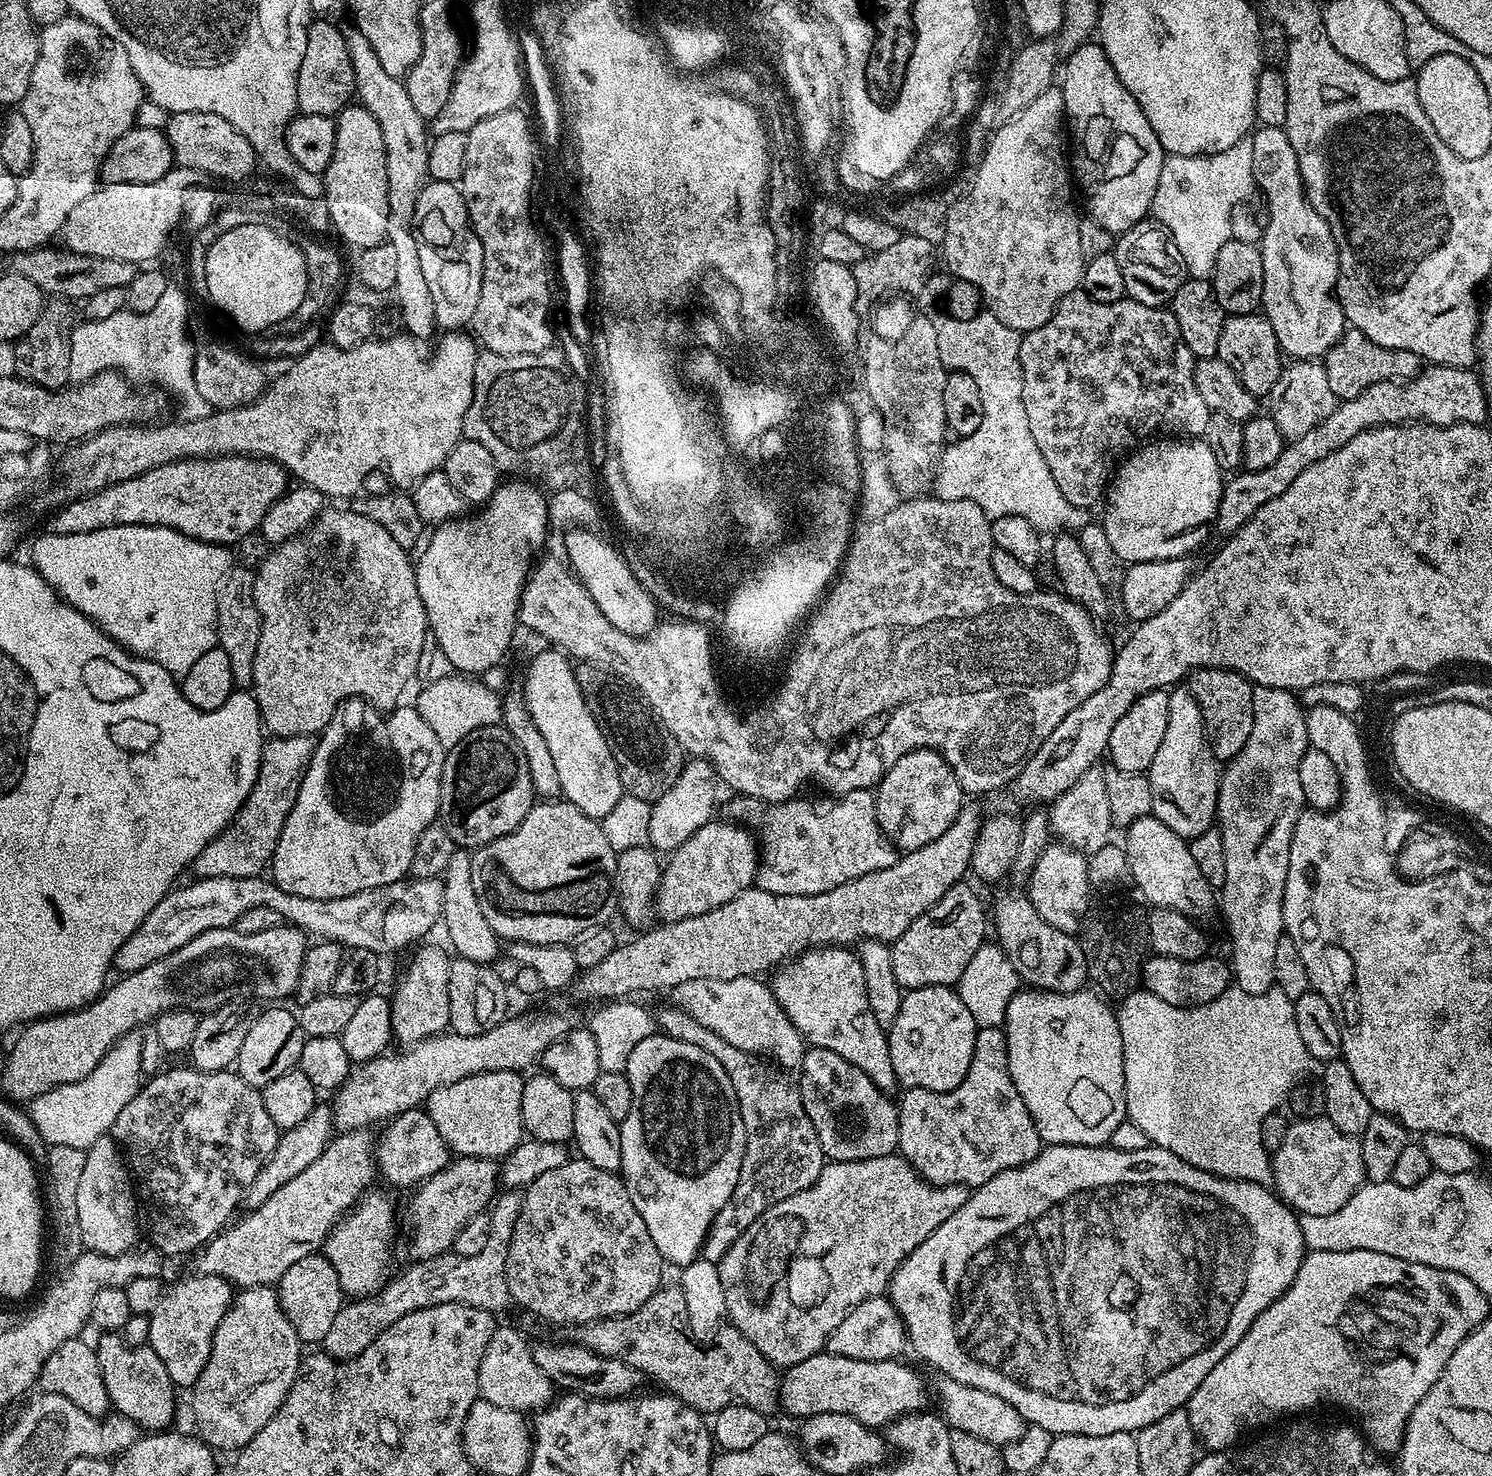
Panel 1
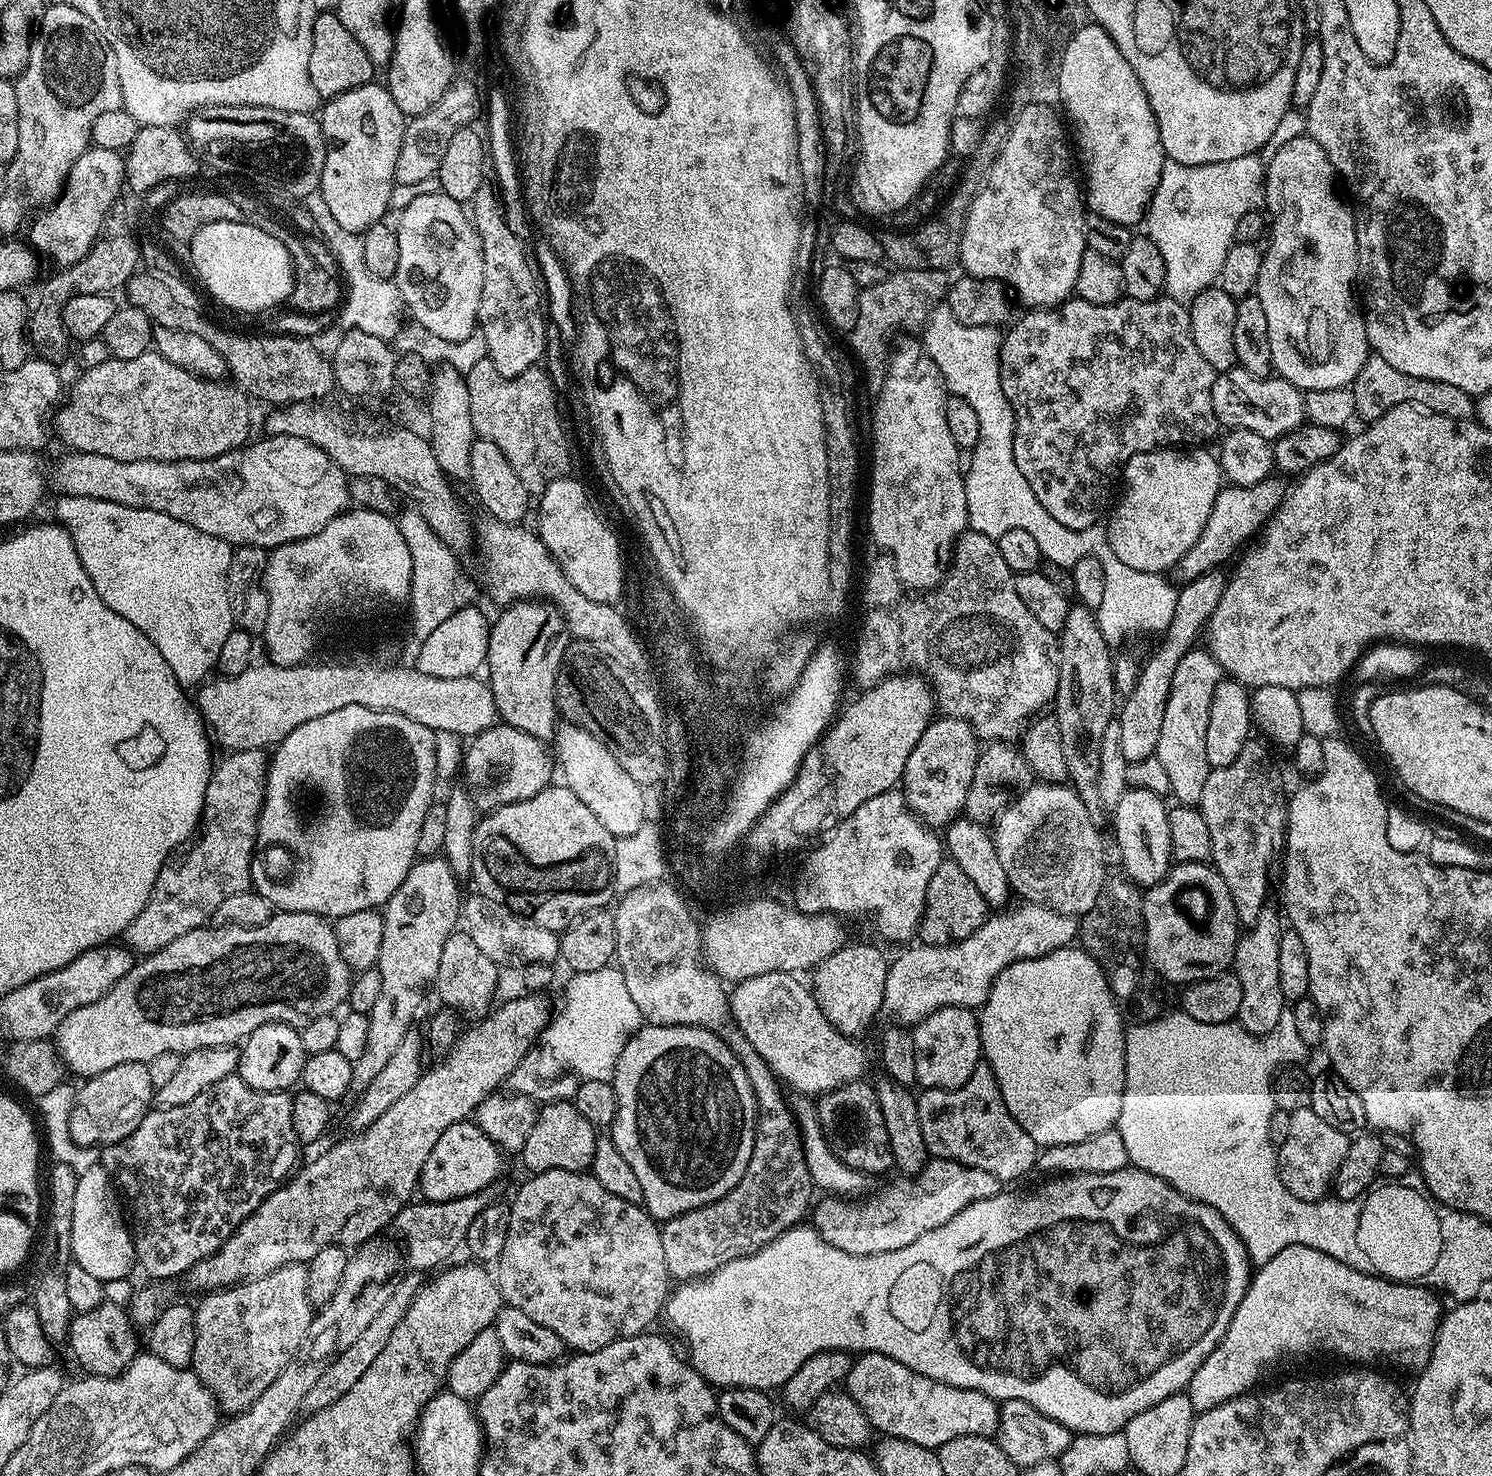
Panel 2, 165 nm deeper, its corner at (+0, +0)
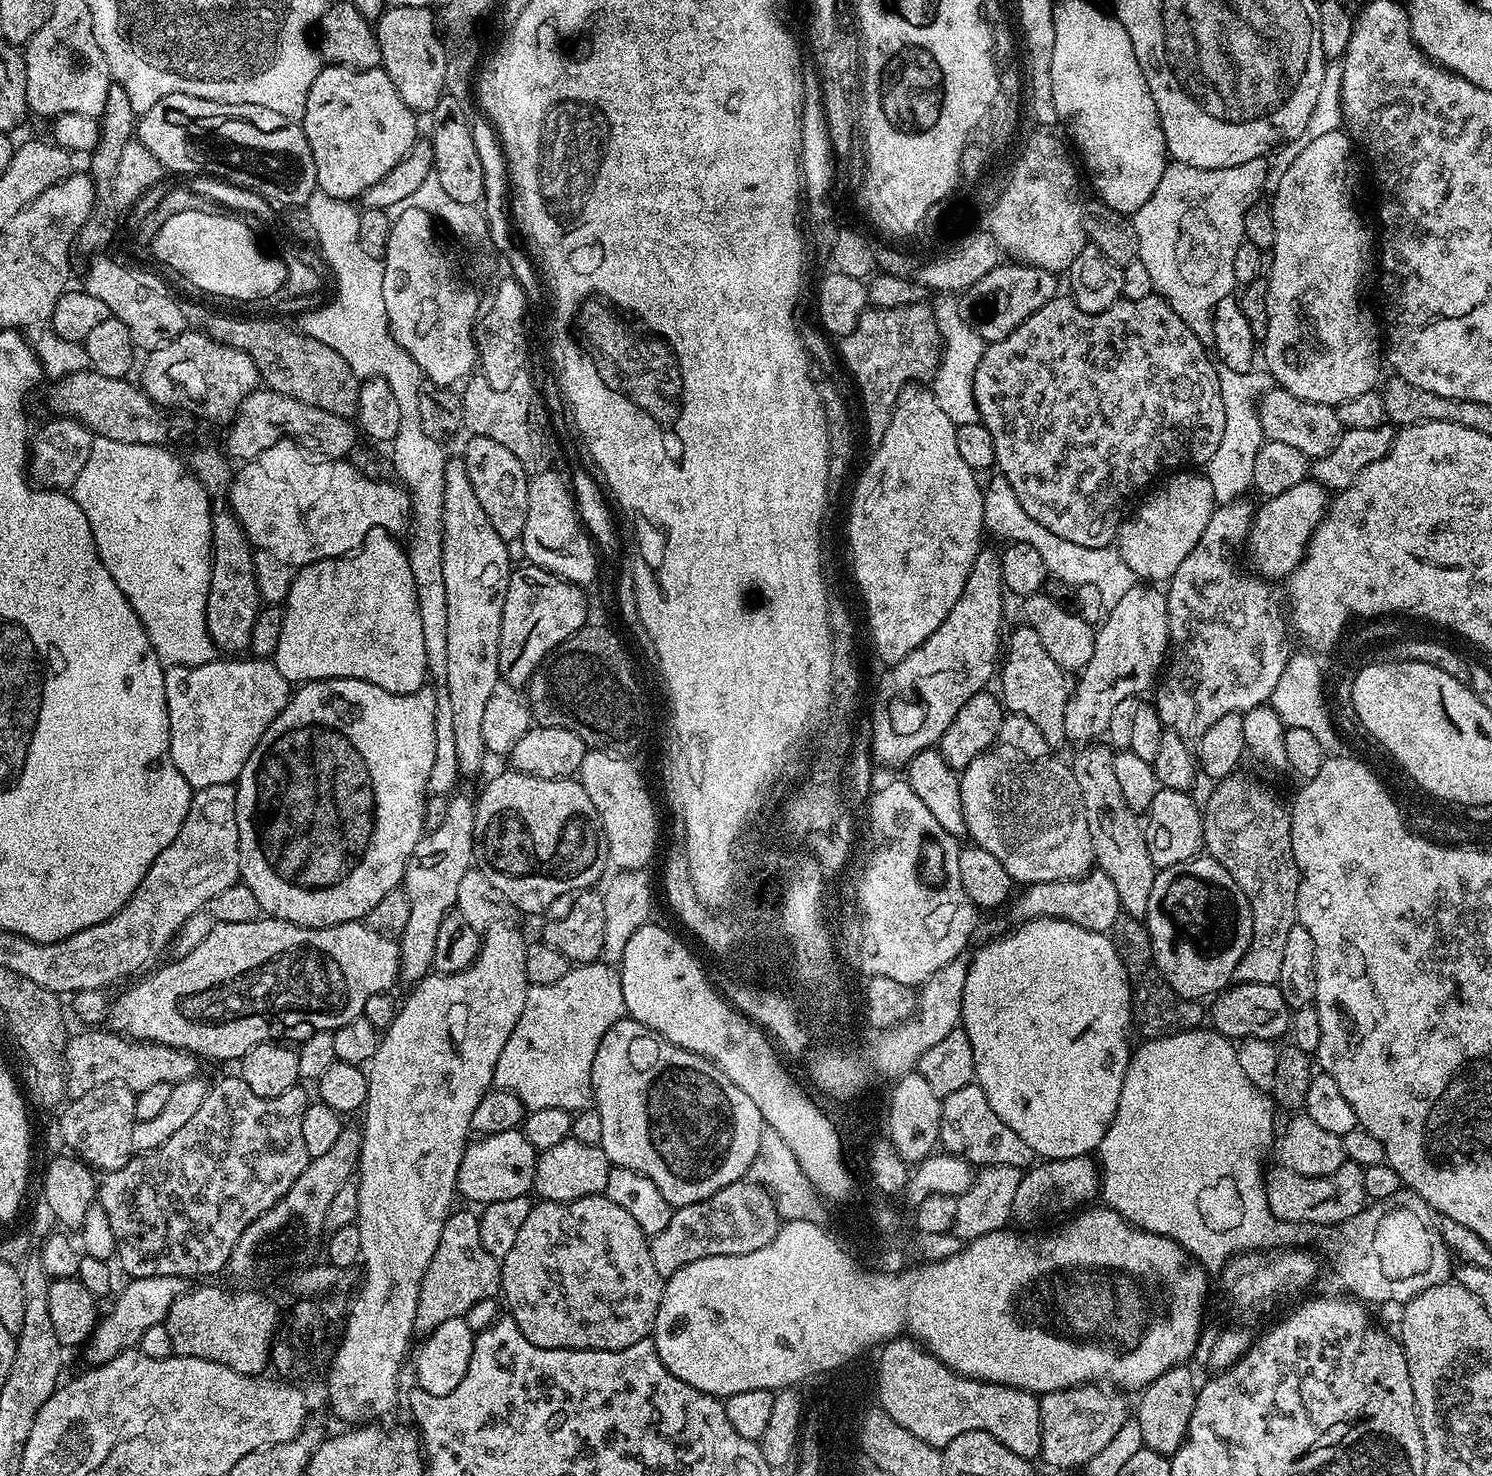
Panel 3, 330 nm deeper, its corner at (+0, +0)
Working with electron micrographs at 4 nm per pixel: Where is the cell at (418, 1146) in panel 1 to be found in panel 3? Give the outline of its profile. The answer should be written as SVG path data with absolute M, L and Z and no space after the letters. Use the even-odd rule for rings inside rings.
M514 1128L473 1139L465 1148L458 1166L456 1191L461 1197L473 1200L477 1206L528 1196L533 1191L537 1155L536 1148L530 1146L523 1131Z

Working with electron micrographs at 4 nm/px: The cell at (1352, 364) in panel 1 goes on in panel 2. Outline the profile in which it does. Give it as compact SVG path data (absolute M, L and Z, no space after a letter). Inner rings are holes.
M1372 354L1368 361L1358 370L1358 378L1350 385L1354 394L1356 416L1371 422L1382 418L1386 410L1403 404L1414 404L1425 412L1433 412L1455 420L1472 420L1476 415L1476 401L1466 390L1458 390L1458 386L1450 386L1450 382L1434 382L1430 378L1410 378L1410 374L1402 374L1402 370L1394 370L1386 358Z

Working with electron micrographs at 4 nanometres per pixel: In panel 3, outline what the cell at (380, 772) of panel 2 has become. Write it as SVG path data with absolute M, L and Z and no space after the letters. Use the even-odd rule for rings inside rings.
M310 680L299 685L300 688L291 693L288 698L288 704L282 710L282 714L278 714L278 718L274 718L274 722L270 722L270 726L266 730L266 734L262 734L262 738L258 742L258 746L254 746L254 750L250 754L250 758L246 758L246 766L242 766L242 774L240 779L235 781L236 785L236 821L238 822L238 850L240 851L240 880L248 889L254 893L254 898L258 898L258 906L261 913L265 917L275 918L277 920L285 920L291 924L297 924L303 928L329 928L335 924L351 924L360 922L367 917L369 912L374 910L374 906L378 906L378 902L382 902L382 898L386 898L386 894L390 894L390 890L401 887L404 879L404 871L408 865L410 854L414 854L414 846L418 846L420 837L424 835L424 802L429 795L428 779L430 778L430 770L433 756L433 719L434 711L428 704L424 704L423 695L411 692L405 696L392 696L390 690L382 690L382 686L374 686L365 680Z

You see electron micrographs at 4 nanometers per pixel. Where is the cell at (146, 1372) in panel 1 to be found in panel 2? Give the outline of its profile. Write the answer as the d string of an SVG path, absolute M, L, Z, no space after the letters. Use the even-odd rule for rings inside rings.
M105 1302L94 1306L94 1310L77 1312L68 1328L67 1346L72 1347L72 1356L94 1376L118 1376L126 1371L130 1362L138 1355L136 1332L129 1313L120 1304Z

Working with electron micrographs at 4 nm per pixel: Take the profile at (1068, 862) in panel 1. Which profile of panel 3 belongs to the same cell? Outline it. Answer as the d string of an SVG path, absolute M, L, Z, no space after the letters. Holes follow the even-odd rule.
M989 750L959 773L962 814L971 843L990 850L1020 886L1076 880L1094 868L1090 826L1086 826L1078 778L1065 761L1052 759L1017 762L1003 760L996 750Z

